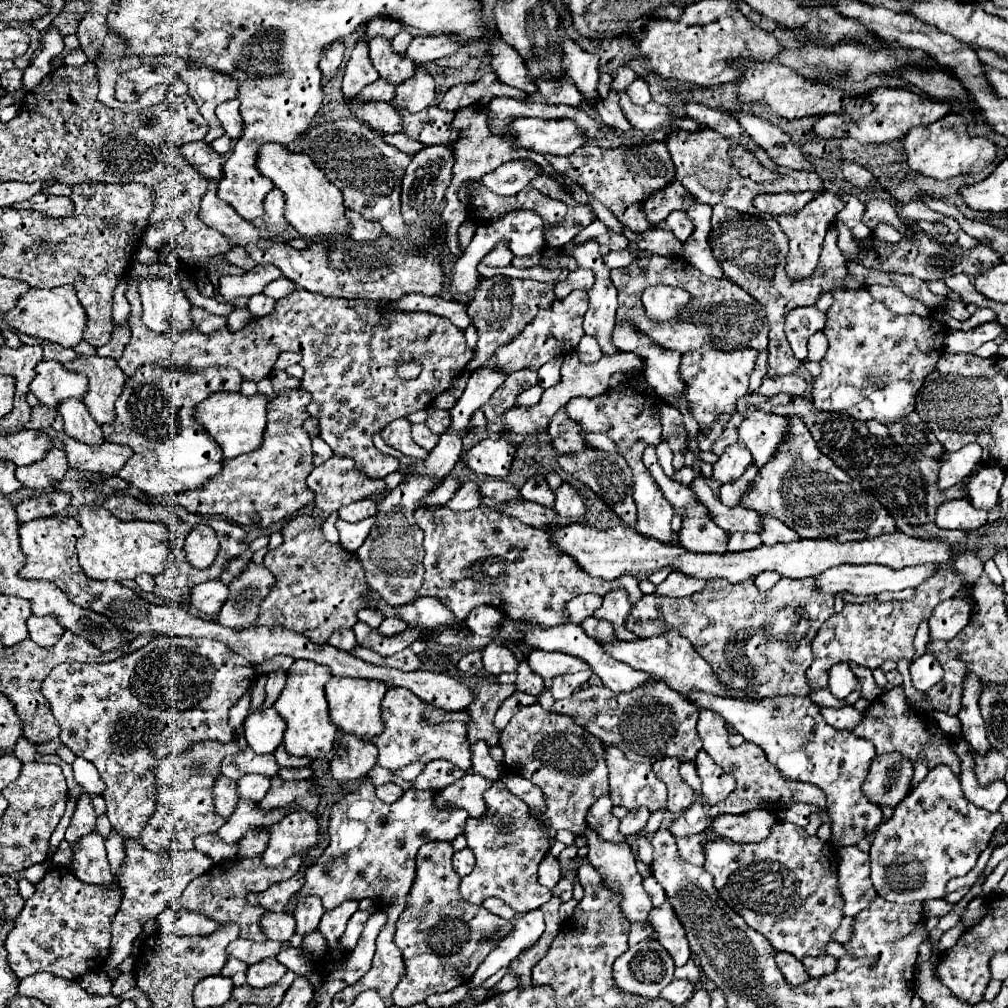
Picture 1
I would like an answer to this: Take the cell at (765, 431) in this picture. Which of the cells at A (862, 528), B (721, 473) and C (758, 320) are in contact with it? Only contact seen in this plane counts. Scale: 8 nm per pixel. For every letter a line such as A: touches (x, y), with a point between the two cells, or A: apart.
A: touches (780, 446)
B: touches (747, 448)
C: apart

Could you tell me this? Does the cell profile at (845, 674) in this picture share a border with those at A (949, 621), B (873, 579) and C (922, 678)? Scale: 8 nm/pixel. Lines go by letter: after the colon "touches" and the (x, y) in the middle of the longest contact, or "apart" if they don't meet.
A: apart
B: apart
C: apart

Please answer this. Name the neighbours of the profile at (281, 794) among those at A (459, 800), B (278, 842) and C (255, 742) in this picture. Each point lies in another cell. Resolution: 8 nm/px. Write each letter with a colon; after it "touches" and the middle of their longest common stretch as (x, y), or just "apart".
A: apart
B: touches (308, 812)
C: apart

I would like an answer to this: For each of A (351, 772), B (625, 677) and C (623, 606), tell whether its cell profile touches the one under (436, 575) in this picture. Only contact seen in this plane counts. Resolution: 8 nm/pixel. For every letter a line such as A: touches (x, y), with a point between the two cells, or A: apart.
A: apart
B: touches (535, 622)
C: touches (625, 590)

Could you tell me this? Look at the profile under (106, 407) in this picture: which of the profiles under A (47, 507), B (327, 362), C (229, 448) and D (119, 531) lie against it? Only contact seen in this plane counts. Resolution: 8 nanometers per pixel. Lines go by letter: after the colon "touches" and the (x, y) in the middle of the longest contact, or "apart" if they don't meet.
A: apart
B: touches (121, 369)
C: apart
D: apart

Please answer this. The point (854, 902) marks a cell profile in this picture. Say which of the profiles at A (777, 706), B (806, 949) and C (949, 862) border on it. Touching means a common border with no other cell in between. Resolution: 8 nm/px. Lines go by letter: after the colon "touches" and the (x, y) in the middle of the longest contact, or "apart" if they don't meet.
A: touches (846, 845)
B: touches (837, 882)
C: touches (869, 875)

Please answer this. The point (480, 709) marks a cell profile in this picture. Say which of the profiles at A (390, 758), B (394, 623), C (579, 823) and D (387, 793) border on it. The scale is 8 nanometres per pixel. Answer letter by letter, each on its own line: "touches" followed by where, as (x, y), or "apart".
A: touches (466, 733)
B: apart
C: touches (499, 738)
D: apart

